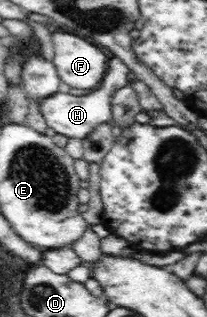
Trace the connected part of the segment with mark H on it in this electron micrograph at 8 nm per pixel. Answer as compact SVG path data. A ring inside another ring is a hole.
M112 57L107 64L106 72L97 88L87 94L72 95L57 92L49 97L44 97L40 103L40 112L50 128L54 128L60 135L69 138L86 138L97 126L112 123L112 97L118 88L128 83L130 69L121 58Z

